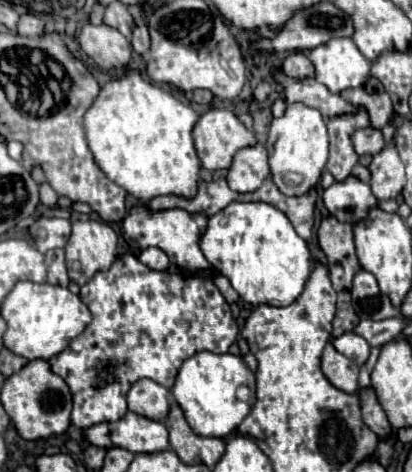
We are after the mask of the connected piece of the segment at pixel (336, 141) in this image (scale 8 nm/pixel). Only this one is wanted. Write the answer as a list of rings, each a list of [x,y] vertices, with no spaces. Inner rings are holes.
[[[361,107],[357,115],[333,117],[327,121],[329,131],[329,163],[327,171],[335,177],[335,181],[345,181],[351,175],[351,169],[359,163],[359,155],[353,151],[351,133],[359,127],[359,123],[369,123],[367,111]]]

